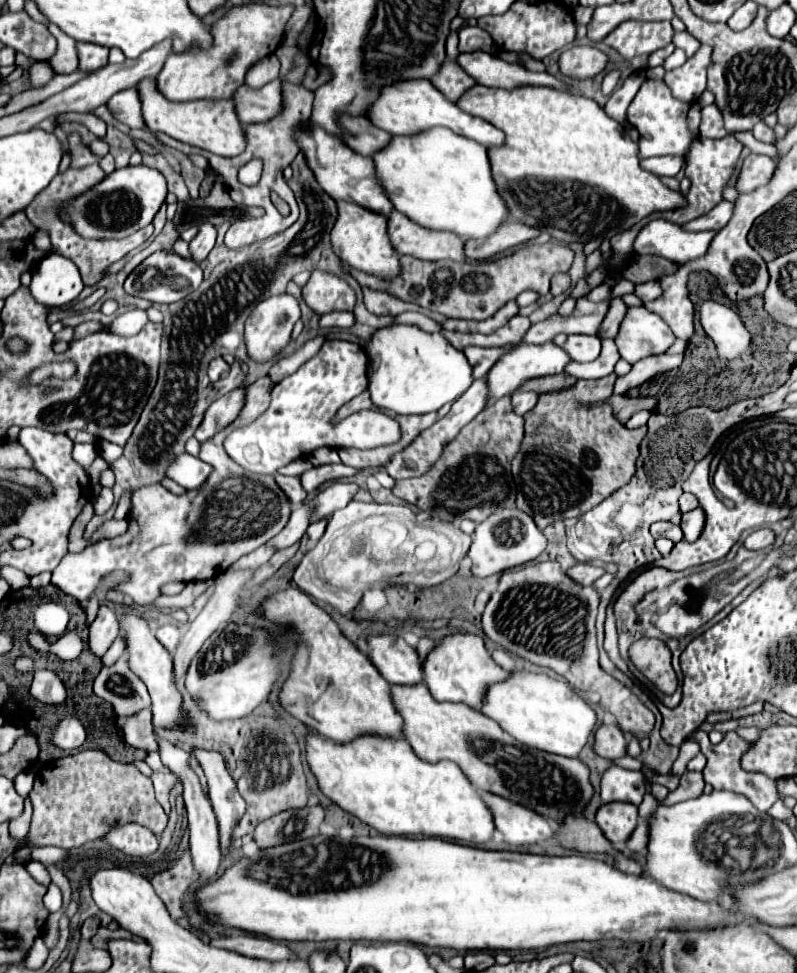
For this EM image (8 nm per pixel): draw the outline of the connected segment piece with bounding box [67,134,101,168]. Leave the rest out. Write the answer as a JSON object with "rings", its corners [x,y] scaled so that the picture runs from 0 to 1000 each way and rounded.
{"rings":[[[97,138],[87,140],[87,154],[84,154],[84,158],[89,158],[89,171],[92,173],[104,173],[109,169],[122,169],[127,164],[127,162],[117,160],[112,156],[112,152],[99,144]]]}

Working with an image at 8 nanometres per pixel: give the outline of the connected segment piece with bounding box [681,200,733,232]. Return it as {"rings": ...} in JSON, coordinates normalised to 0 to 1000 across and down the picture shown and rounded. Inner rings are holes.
{"rings":[[[905,206],[895,216],[890,216],[890,220],[882,220],[880,224],[872,224],[870,228],[862,228],[859,232],[854,232],[854,234],[859,234],[859,236],[864,236],[864,238],[882,238],[882,236],[905,236],[912,228],[915,228],[915,224],[917,224],[917,220],[920,220],[920,208],[912,208],[912,206]]]}

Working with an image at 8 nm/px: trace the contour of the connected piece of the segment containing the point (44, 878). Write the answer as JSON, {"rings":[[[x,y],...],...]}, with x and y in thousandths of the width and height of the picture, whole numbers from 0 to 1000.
{"rings":[[[39,884],[39,886],[34,886],[34,888],[31,888],[31,892],[36,894],[36,898],[39,898],[46,906],[51,906],[54,911],[61,911],[64,902],[61,902],[61,898],[59,898],[59,894],[56,894],[56,890],[54,890],[51,886]]]}

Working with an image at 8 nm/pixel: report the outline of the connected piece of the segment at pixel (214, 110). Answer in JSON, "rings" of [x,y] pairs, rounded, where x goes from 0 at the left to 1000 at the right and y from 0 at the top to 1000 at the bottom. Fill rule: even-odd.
{"rings":[[[177,82],[172,86],[172,95],[177,97],[177,115],[182,121],[182,129],[189,136],[212,138],[220,144],[227,144],[237,150],[267,156],[272,160],[297,160],[307,154],[307,136],[295,117],[292,105],[212,105],[202,101],[194,82]]]}

